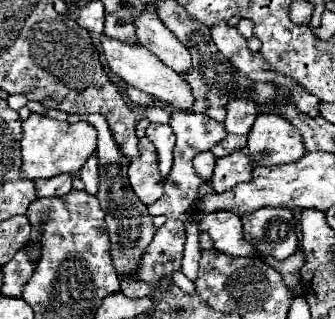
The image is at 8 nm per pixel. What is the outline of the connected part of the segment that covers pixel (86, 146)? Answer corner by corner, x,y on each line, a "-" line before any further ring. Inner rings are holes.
30,113
26,121
22,121
22,171
20,175
24,179
48,179
56,177
60,173
74,175
82,169
84,161
96,151
96,129
88,125
86,121
68,123
68,121
56,121
46,115

